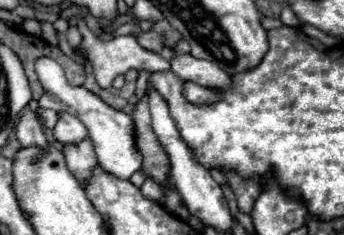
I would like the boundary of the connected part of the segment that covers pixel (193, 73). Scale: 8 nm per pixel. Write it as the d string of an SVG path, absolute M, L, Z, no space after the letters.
M176 55L172 59L172 71L182 81L194 81L204 87L218 87L218 89L230 89L232 79L228 73L224 73L216 63L196 59L192 55Z

